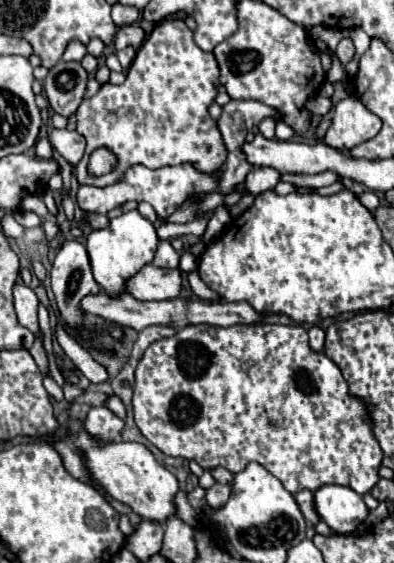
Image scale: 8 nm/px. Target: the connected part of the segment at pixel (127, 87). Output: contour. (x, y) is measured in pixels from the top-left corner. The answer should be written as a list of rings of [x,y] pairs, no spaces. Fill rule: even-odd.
[[[184,20],[160,22],[140,48],[150,48],[150,52],[144,52],[150,54],[150,66],[130,66],[124,84],[102,84],[100,90],[92,98],[86,98],[76,112],[76,130],[88,144],[84,158],[76,166],[80,184],[114,184],[130,164],[160,168],[192,162],[202,172],[216,172],[226,162],[228,150],[222,144],[216,122],[208,116],[208,106],[214,102],[220,86],[214,54],[196,46],[192,30]],[[100,146],[108,146],[116,156],[116,164],[106,176],[90,176],[88,160]]]

